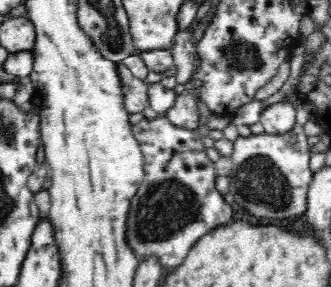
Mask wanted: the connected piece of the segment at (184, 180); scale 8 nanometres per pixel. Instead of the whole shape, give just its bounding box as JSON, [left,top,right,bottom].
[125,115,233,269]

